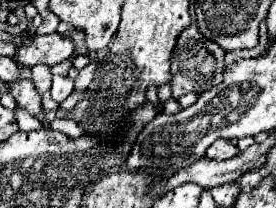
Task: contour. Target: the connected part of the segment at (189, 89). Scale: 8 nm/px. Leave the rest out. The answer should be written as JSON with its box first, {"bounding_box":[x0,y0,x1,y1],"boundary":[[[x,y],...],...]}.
{"bounding_box":[169,25,225,99],"boundary":[[[197,25],[187,27],[179,35],[179,41],[177,41],[175,51],[171,55],[171,73],[173,73],[173,79],[171,79],[169,85],[173,89],[173,97],[179,99],[185,93],[203,93],[203,91],[209,91],[211,87],[219,85],[223,81],[223,69],[225,69],[223,57],[225,57],[225,51],[217,43],[205,39],[199,33]]]}

